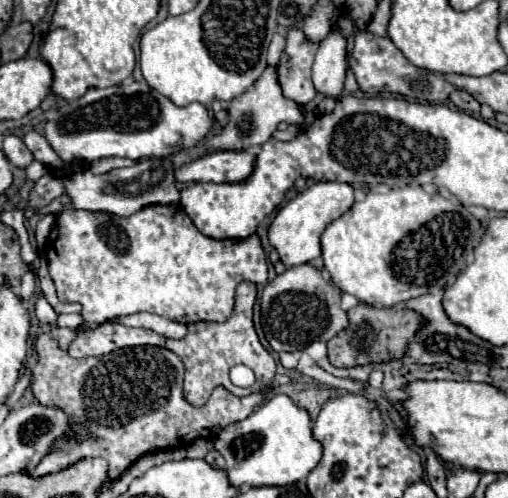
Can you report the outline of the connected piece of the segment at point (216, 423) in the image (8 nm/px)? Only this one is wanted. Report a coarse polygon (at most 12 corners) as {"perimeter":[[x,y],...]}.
{"perimeter":[[40,333],[34,397],[98,437],[34,477],[214,439],[270,395],[224,387],[194,407],[166,347],[74,359]]}

